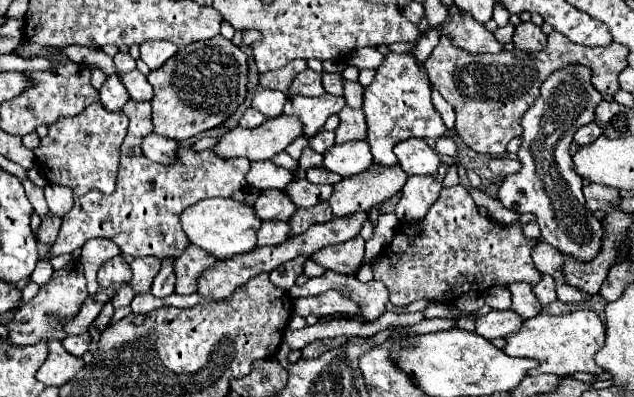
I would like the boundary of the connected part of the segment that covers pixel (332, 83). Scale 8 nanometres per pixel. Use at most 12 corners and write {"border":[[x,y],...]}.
{"border":[[323,73],[323,87],[331,95],[343,95],[343,75]]}

